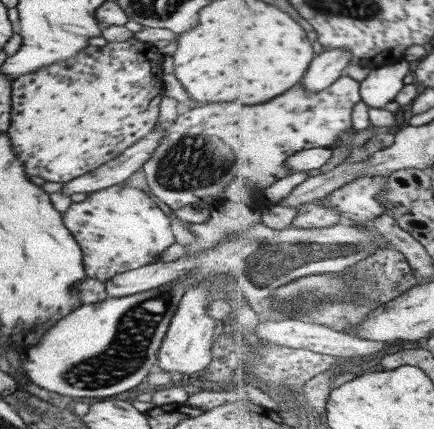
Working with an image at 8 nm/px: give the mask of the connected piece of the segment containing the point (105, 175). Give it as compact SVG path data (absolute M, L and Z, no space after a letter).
M153 128L150 134L123 150L114 160L64 182L59 194L67 197L79 193L89 194L128 181L129 176L151 157L162 134L165 134L165 130Z

